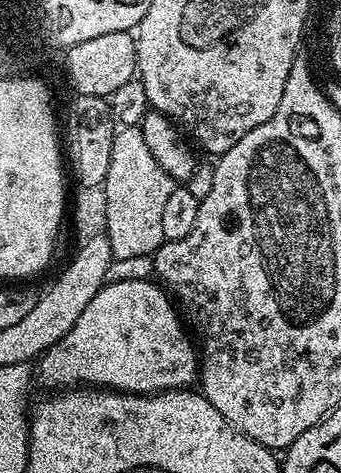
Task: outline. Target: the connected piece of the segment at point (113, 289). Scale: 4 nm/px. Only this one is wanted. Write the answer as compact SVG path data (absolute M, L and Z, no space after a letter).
M120 278L117 282L112 280L105 284L94 296L94 300L86 304L86 312L78 316L78 324L74 324L74 328L70 328L70 332L66 332L62 340L58 340L40 355L38 365L40 365L41 384L56 386L52 388L79 386L107 388L122 394L146 395L160 394L163 390L183 390L191 387L198 378L197 347L169 291L163 285L152 282L147 282L144 278Z

